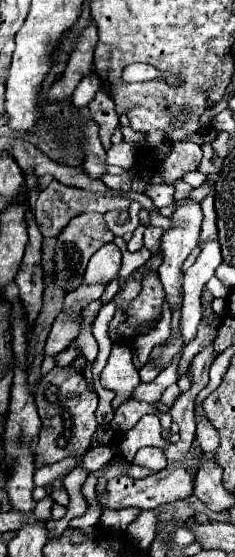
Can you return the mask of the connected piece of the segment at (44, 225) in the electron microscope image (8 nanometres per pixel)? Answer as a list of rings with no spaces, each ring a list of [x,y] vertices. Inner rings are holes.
[[[51,180],[51,184],[41,190],[37,204],[35,204],[35,222],[39,224],[39,230],[43,236],[57,236],[65,226],[67,220],[71,220],[77,214],[88,212],[98,212],[105,214],[109,210],[126,210],[129,209],[129,198],[121,198],[121,196],[97,196],[92,192],[85,192],[83,189],[73,188],[73,186],[65,186],[57,180]]]

